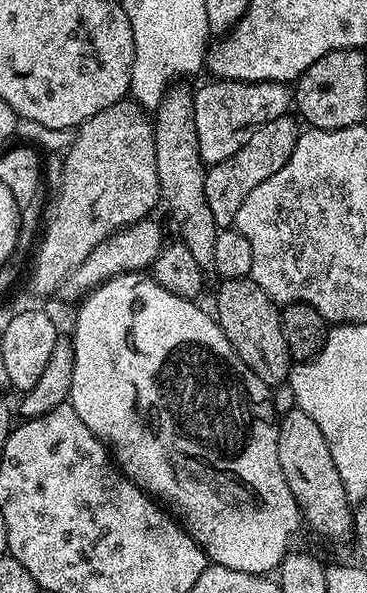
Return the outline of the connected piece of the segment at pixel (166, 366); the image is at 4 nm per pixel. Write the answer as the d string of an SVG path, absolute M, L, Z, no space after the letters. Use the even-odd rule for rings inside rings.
M142 272L122 273L121 276L109 279L99 288L92 289L86 294L82 302L84 305L80 307L79 314L75 317L75 333L73 332L75 362L69 403L73 411L81 415L81 423L85 423L85 427L89 427L89 431L93 431L93 435L107 446L119 472L152 498L162 502L174 514L181 528L203 548L210 564L229 567L233 571L260 575L274 574L288 554L287 544L290 543L291 536L298 531L299 525L301 526L301 514L299 505L293 499L293 491L289 491L285 475L281 471L277 451L279 427L277 414L272 405L272 390L241 360L237 351L233 351L229 339L225 339L221 331L218 320L208 310L207 314L205 310L195 306L194 300L173 295L165 291L150 276L143 276L147 275Z

